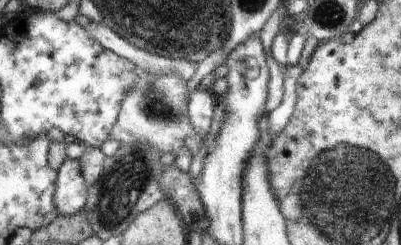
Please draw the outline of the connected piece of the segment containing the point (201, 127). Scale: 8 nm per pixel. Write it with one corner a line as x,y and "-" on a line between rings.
195,89
191,92
187,104
188,120
192,130
198,136
206,137
214,109
218,104
218,97
214,94
212,89

